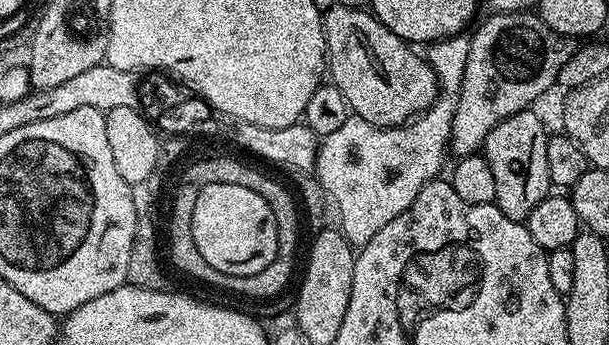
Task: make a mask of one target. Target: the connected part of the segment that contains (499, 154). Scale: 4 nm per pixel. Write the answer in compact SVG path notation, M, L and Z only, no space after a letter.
M528 109L517 113L513 117L505 117L489 133L485 144L485 154L489 161L489 169L493 169L493 181L497 184L497 193L495 194L495 206L518 223L524 222L541 205L541 201L547 195L552 194L553 184L549 177L549 161L545 161L545 149L549 138L549 131L543 128L543 123L534 115L534 110Z

